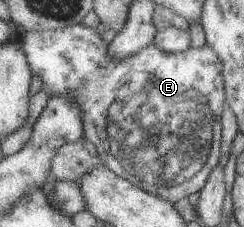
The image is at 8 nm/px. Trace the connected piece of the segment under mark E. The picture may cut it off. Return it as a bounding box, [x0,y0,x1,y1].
[18,23,226,205]

